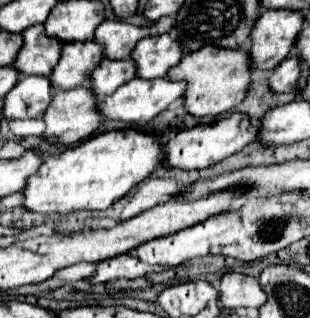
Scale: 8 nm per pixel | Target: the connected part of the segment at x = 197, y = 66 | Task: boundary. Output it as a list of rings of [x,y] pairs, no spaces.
[[[213,46],[201,48],[197,52],[183,56],[181,62],[167,72],[167,80],[187,82],[187,88],[183,92],[183,104],[187,114],[195,118],[219,116],[229,112],[237,104],[241,104],[247,94],[251,82],[249,54],[241,50],[227,50],[227,48],[213,48]]]

